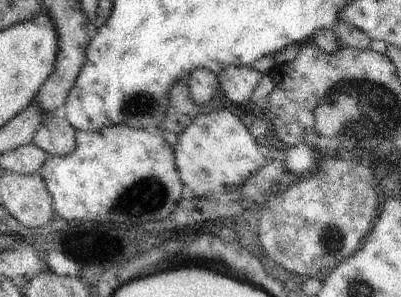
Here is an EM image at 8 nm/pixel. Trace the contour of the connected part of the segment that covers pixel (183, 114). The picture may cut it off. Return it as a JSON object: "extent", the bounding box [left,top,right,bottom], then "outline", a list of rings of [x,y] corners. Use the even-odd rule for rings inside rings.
{"extent":[159,78,230,135],"outline":[[[182,78],[172,86],[167,101],[168,110],[159,126],[161,130],[174,132],[177,135],[199,114],[208,114],[214,109],[221,111],[230,106],[223,93],[216,93],[206,104],[196,104],[188,90],[186,80]]]}

